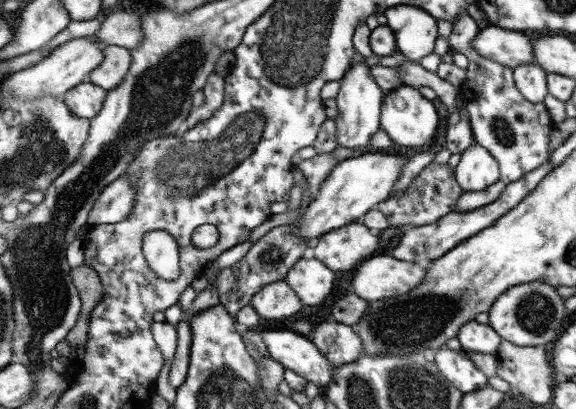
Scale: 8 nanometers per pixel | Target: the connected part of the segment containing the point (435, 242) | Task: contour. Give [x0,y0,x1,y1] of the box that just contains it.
[389,157,552,264]

